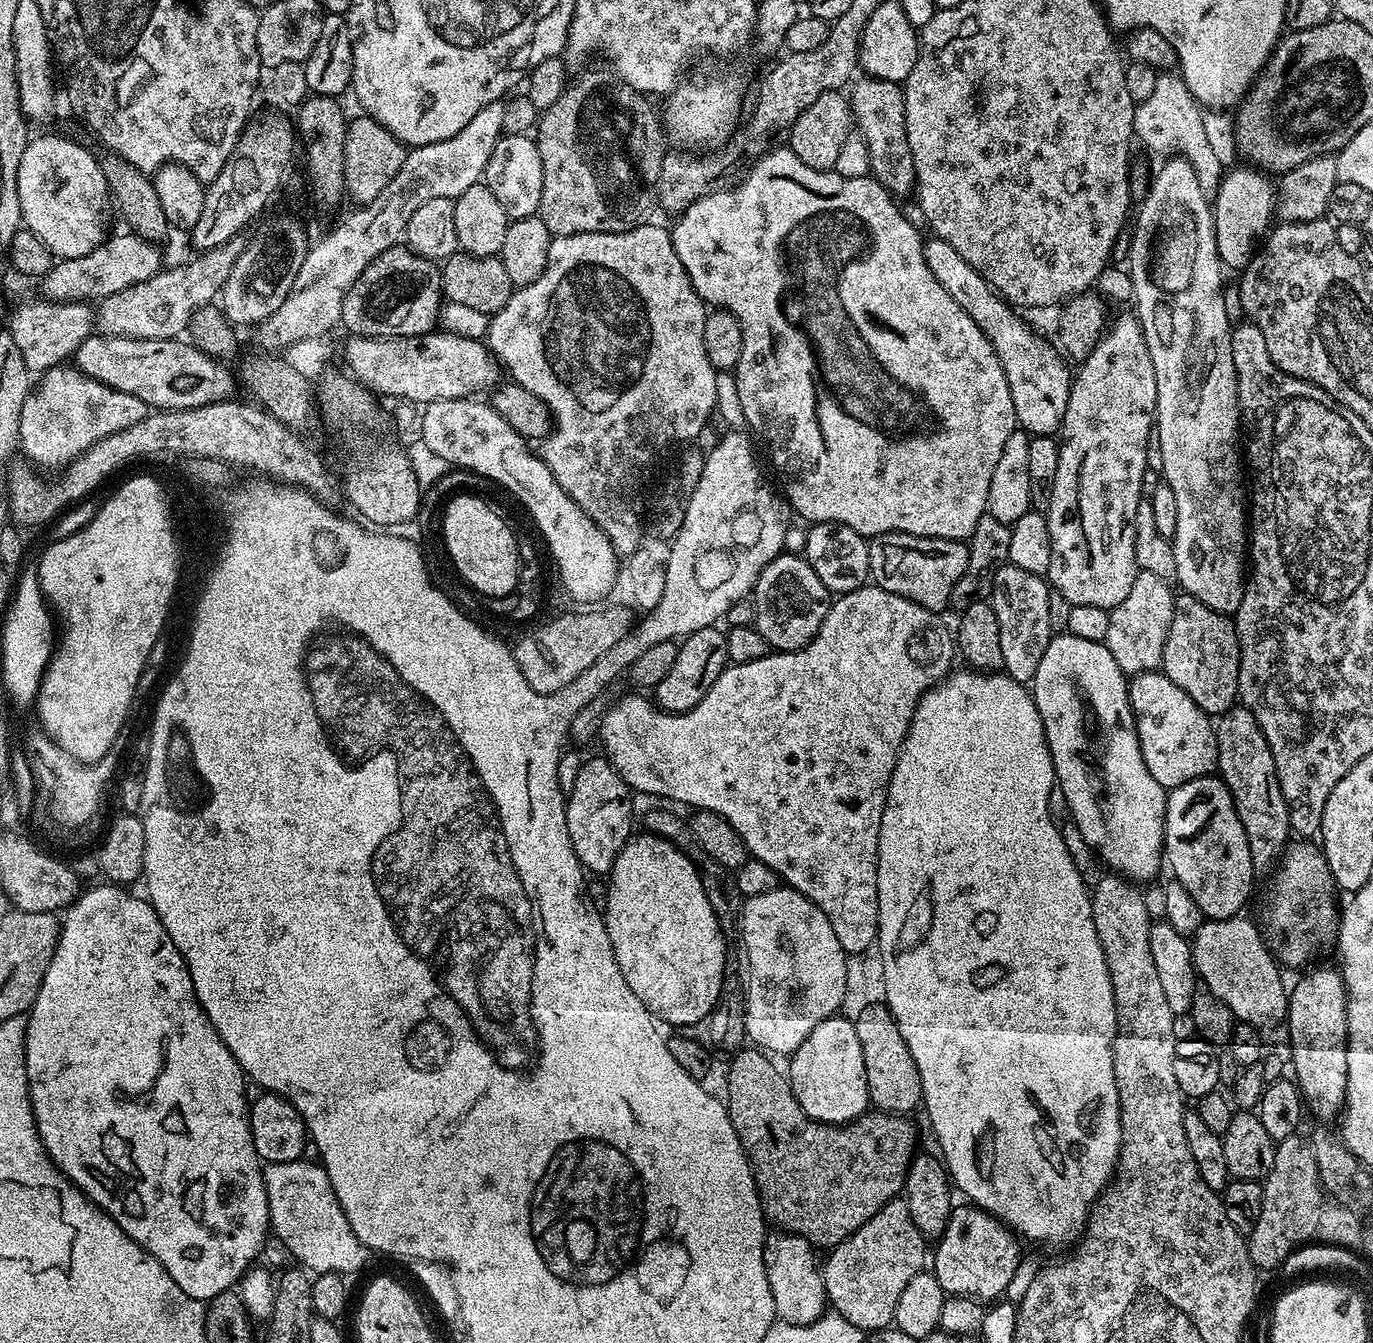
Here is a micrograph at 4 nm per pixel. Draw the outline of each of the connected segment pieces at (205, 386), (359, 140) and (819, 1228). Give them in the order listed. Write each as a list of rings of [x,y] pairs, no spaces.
[[[93,334],[87,336],[78,346],[74,357],[75,367],[82,374],[102,382],[119,392],[134,394],[134,398],[142,398],[152,410],[186,410],[187,408],[201,408],[219,400],[229,399],[238,385],[235,375],[232,376],[223,368],[224,364],[215,356],[208,356],[202,349],[184,338],[175,340],[143,340],[142,338],[126,338],[125,336],[101,336]]]
[[[360,114],[357,120],[349,119],[345,130],[345,184],[347,199],[353,200],[353,205],[363,206],[374,202],[382,190],[402,170],[402,162],[408,156],[409,149],[386,126],[367,114]]]
[[[744,1046],[731,1057],[731,1060],[732,1065],[728,1068],[728,1096],[726,1095],[728,1117],[738,1134],[740,1145],[748,1156],[748,1163],[752,1166],[752,1177],[756,1179],[756,1189],[760,1192],[760,1209],[764,1211],[765,1217],[771,1223],[772,1220],[776,1223],[773,1225],[777,1229],[793,1232],[795,1236],[806,1238],[817,1249],[831,1250],[850,1234],[854,1234],[854,1230],[861,1228],[870,1218],[874,1218],[874,1214],[878,1214],[878,1210],[882,1210],[882,1206],[886,1206],[886,1202],[897,1199],[903,1193],[904,1183],[908,1177],[908,1168],[912,1164],[912,1157],[917,1155],[918,1152],[918,1148],[916,1148],[916,1128],[908,1121],[911,1119],[900,1114],[869,1110],[849,1124],[819,1124],[804,1113],[802,1106],[798,1106],[798,1098],[794,1098],[792,1088],[788,1085],[787,1075],[781,1069],[779,1072],[772,1065],[773,1057],[769,1053],[755,1046]]]

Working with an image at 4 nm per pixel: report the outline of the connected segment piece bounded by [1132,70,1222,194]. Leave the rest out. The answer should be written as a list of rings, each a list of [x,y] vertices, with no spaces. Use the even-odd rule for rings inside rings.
[[[1172,70],[1160,72],[1158,83],[1146,102],[1136,105],[1134,126],[1135,139],[1144,140],[1144,144],[1152,152],[1168,152],[1164,154],[1179,154],[1194,166],[1198,174],[1198,186],[1207,194],[1215,193],[1220,184],[1222,167],[1220,156],[1208,137],[1208,128],[1204,125],[1205,113],[1201,105],[1190,94],[1184,77]]]

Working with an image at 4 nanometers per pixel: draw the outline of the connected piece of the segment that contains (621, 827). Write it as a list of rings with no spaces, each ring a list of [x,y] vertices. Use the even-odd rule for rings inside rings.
[[[599,759],[583,761],[578,770],[578,778],[575,779],[574,790],[566,795],[564,809],[570,842],[574,846],[574,854],[578,854],[581,868],[592,874],[608,874],[611,873],[618,854],[633,835],[634,793],[607,759]]]

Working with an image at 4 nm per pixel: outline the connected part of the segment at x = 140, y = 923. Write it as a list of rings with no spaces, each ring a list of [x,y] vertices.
[[[96,882],[80,892],[63,913],[54,958],[50,958],[46,978],[42,978],[42,986],[27,1017],[24,1053],[28,1093],[36,1129],[56,1171],[81,1188],[102,1211],[110,1214],[125,1234],[134,1238],[144,1252],[149,1252],[166,1268],[166,1273],[190,1298],[207,1302],[218,1294],[235,1289],[248,1269],[257,1263],[256,1255],[263,1250],[264,1239],[270,1236],[264,1168],[250,1134],[250,1100],[244,1097],[246,1077],[234,1054],[230,1054],[226,1042],[222,1042],[218,1030],[214,1030],[210,1018],[202,1010],[190,970],[178,946],[174,946],[170,934],[166,934],[166,926],[162,926],[158,914],[143,895],[135,896],[127,887],[111,882]]]

